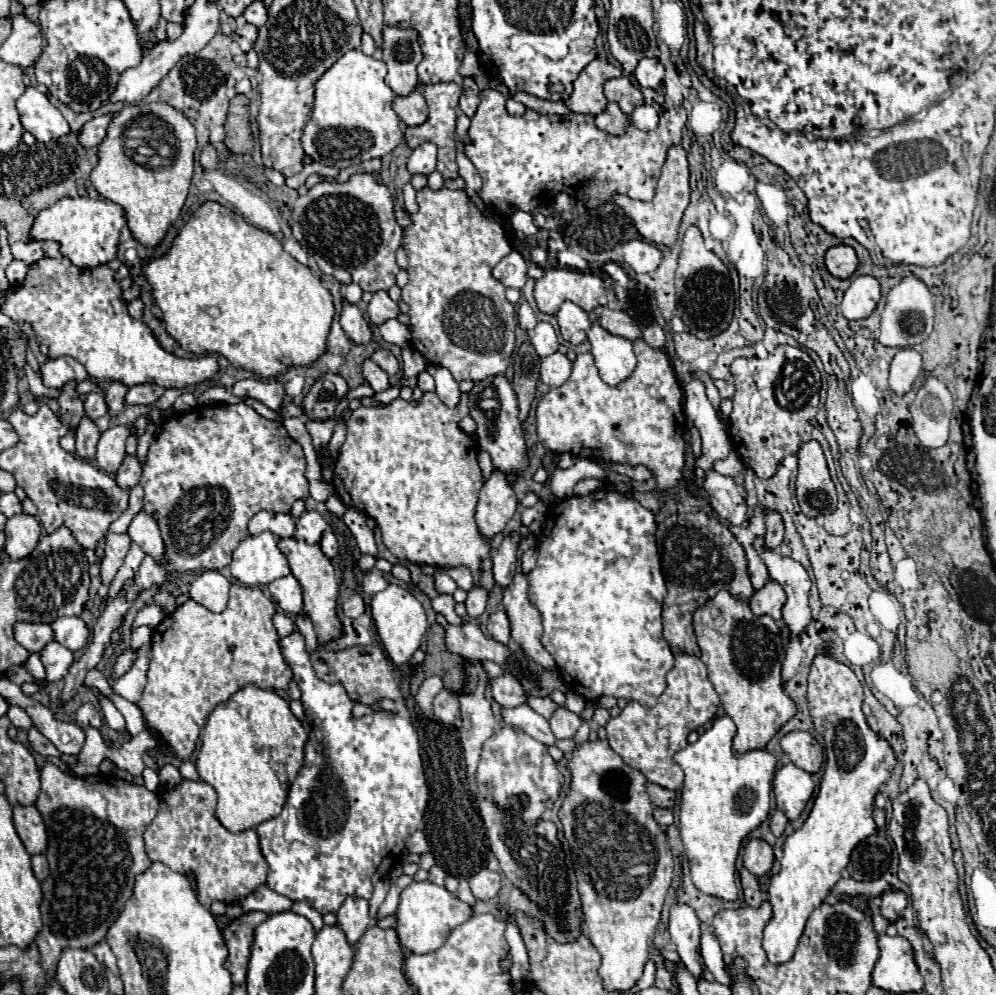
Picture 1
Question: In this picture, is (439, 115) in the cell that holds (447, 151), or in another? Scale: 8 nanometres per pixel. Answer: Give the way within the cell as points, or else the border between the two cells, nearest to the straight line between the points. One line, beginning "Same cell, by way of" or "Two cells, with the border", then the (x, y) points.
Same cell, by way of (450, 123)

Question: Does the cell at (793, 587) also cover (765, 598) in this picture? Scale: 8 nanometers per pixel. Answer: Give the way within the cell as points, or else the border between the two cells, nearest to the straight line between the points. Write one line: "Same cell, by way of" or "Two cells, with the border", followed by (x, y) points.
Two cells, with the border (769, 580), (778, 583), (787, 597), (787, 601), (782, 609), (782, 624)

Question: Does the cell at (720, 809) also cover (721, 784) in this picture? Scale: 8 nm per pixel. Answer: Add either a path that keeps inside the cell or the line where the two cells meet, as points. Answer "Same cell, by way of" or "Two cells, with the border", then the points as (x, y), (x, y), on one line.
Same cell, by way of (716, 808), (725, 793)

